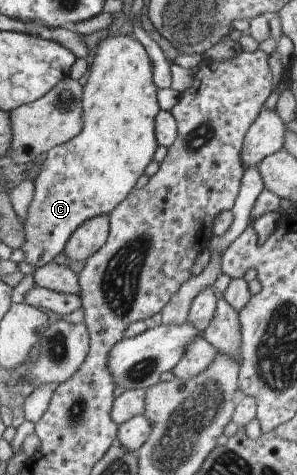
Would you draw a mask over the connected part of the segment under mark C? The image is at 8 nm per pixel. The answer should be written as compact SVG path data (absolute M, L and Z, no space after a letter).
M110 34L101 39L99 43L97 42L97 49L95 49L95 55L93 55L93 61L91 61L91 67L89 67L89 76L85 85L81 87L81 131L57 147L52 147L47 153L40 158L39 171L33 179L33 194L31 201L27 207L26 219L23 221L23 241L19 245L19 249L23 253L24 260L23 262L31 267L39 268L41 265L49 263L55 255L59 255L65 247L65 243L69 239L69 236L75 231L75 228L81 223L85 223L87 219L92 217L99 217L99 215L107 215L128 193L133 189L135 181L139 179L139 176L144 173L145 167L149 161L152 160L153 154L157 149L157 141L154 136L154 119L159 111L159 105L157 104L157 99L155 98L155 93L157 93L157 88L153 85L153 65L151 65L151 59L147 55L147 51L141 47L141 43L138 42L137 36L129 35L115 35Z

